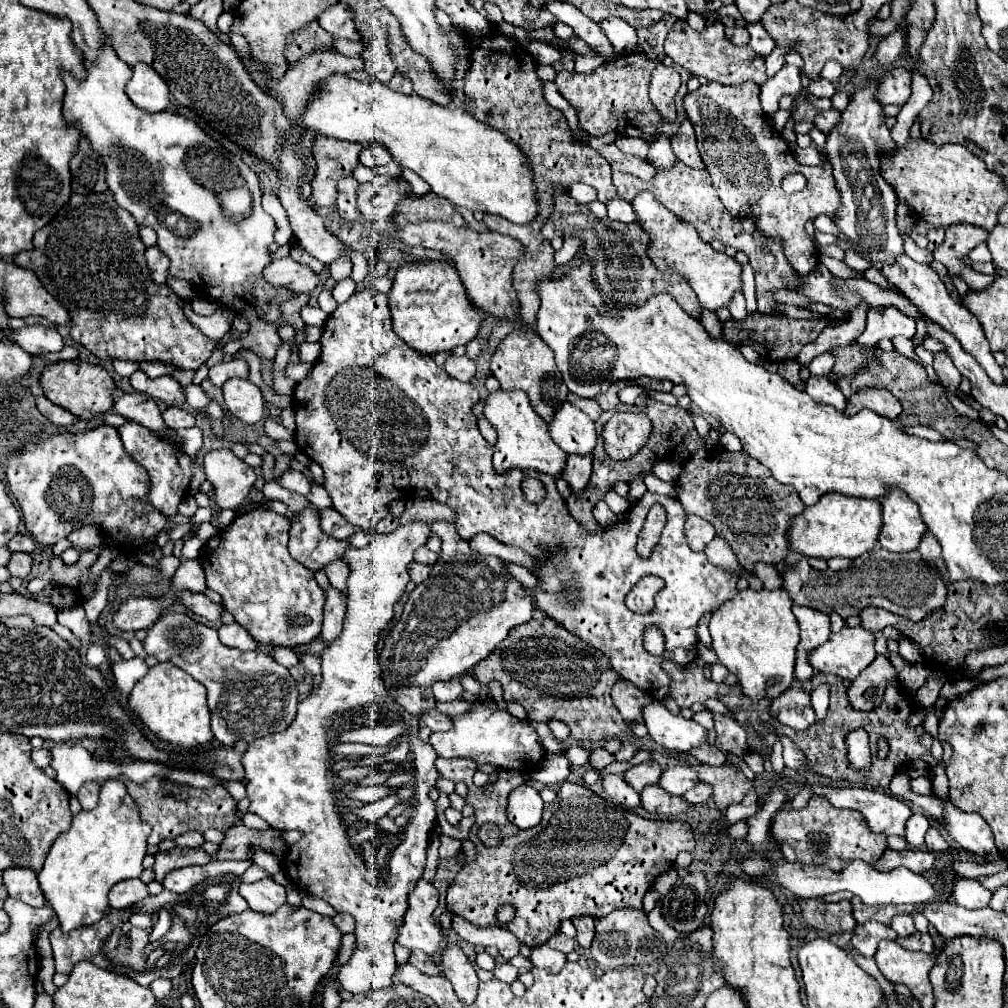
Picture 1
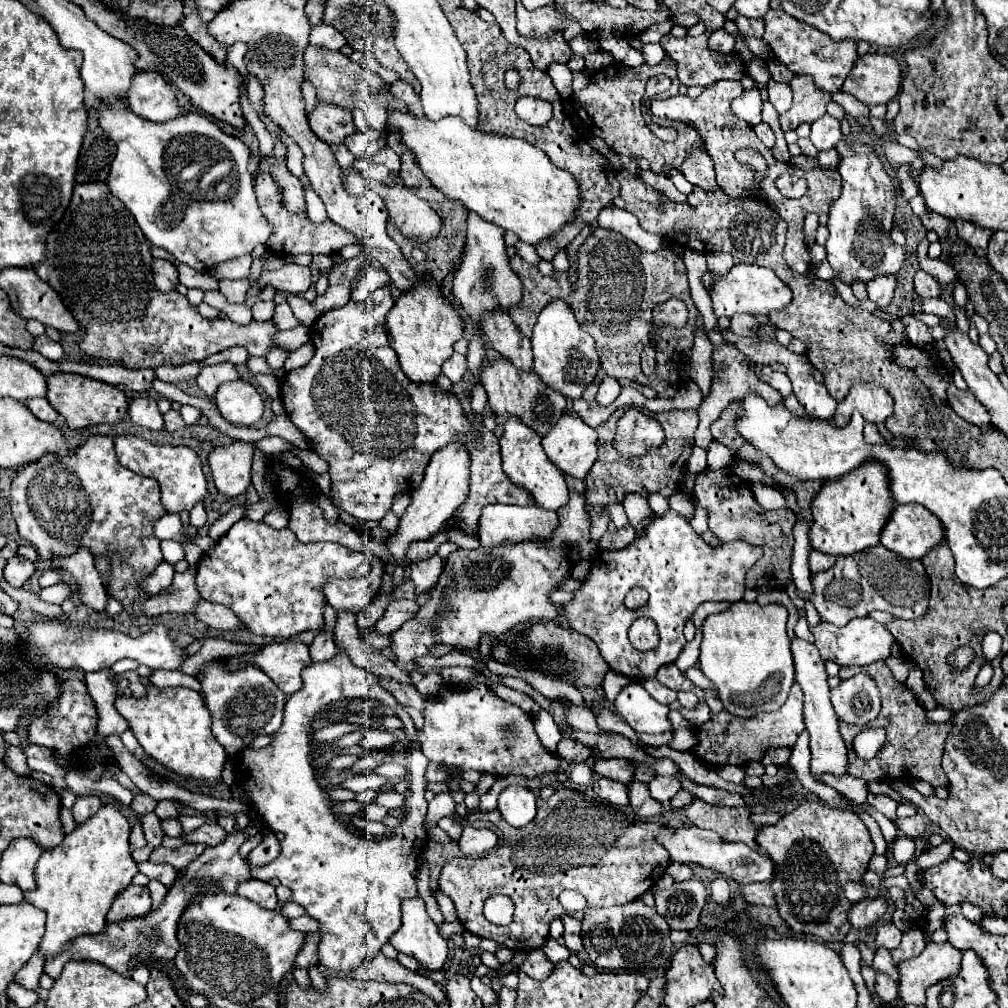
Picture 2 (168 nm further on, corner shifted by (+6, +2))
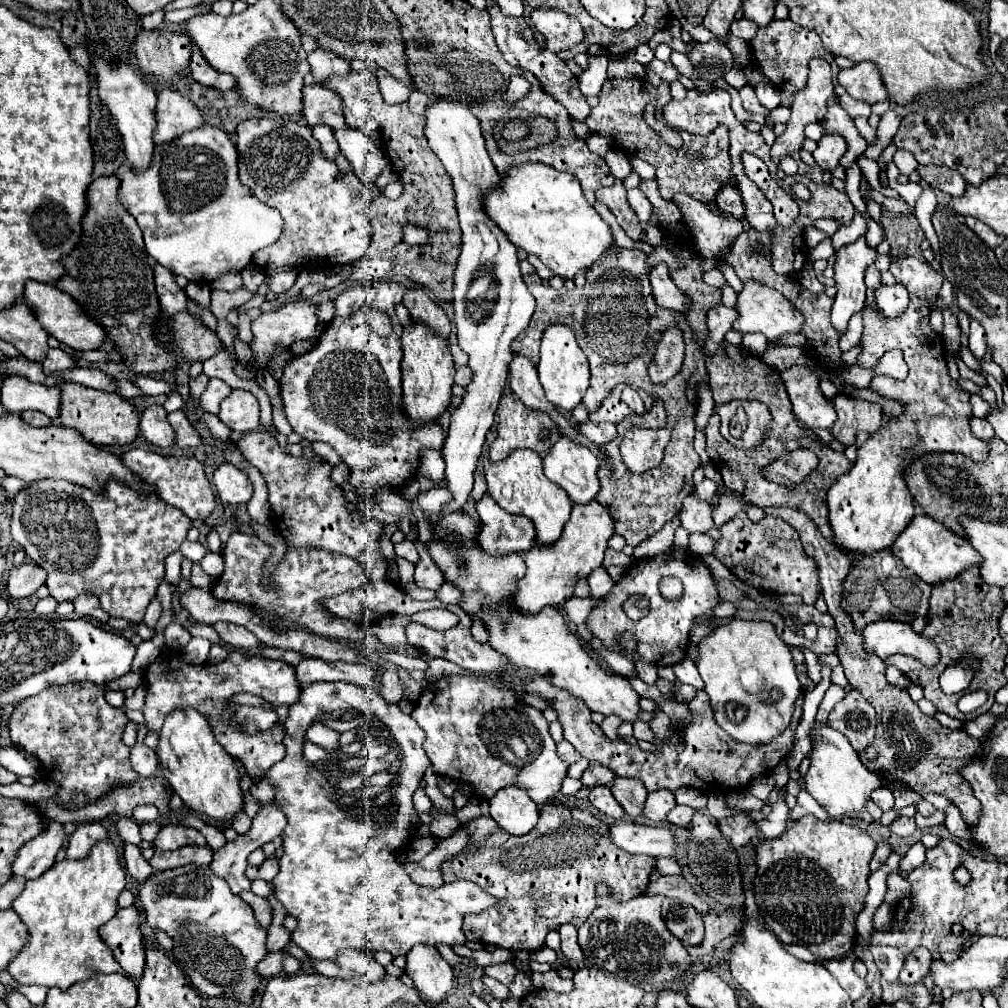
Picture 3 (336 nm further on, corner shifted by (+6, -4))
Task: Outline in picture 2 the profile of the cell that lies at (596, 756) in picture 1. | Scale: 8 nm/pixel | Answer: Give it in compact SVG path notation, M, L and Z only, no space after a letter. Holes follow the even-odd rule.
M562 738L560 742L558 742L558 756L562 756L564 760L568 760L570 764L572 762L586 762L588 758L592 758L594 756L594 748L590 748L590 746L584 746L584 744L578 744L578 742L574 742L574 740L570 740L570 738Z

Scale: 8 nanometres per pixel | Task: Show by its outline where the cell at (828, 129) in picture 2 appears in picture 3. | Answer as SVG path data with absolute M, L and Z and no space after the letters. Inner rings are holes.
M838 134L832 136L822 136L822 140L818 142L818 148L812 152L814 160L818 162L818 166L822 170L834 170L840 162L840 158L846 154L846 140Z

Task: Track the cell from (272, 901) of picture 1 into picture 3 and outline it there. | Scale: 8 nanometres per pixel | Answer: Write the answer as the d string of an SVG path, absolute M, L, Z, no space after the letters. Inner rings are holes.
M248 890L248 892L242 892L240 898L254 910L254 916L256 916L258 924L260 924L262 928L268 928L268 924L270 924L270 920L272 920L272 908L270 908L268 900L266 900L266 898L260 898L260 896L256 896L256 894L252 894L250 890Z

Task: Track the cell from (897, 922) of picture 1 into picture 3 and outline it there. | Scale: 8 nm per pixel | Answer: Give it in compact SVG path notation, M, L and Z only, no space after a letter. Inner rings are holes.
M870 946L870 952L874 956L874 962L886 982L896 982L898 974L902 970L904 954L890 946Z

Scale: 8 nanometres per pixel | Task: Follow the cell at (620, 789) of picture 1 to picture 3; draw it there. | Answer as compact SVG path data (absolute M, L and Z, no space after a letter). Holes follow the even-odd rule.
M594 786L588 794L588 800L592 802L592 806L602 814L602 816L608 816L608 818L614 818L614 820L620 820L624 818L624 810L622 806L614 800L612 792L608 786Z

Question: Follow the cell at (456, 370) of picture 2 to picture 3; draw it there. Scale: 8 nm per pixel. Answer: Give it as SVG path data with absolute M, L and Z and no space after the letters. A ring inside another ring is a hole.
M458 366L456 368L456 384L458 386L468 386L472 382L474 372L470 370L470 366Z

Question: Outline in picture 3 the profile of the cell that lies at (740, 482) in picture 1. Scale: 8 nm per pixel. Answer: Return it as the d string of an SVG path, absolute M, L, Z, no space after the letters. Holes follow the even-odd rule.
M746 512L738 514L722 528L722 540L716 542L714 556L728 566L728 570L744 584L762 590L762 592L776 592L776 594L798 594L806 604L816 604L820 596L820 582L818 582L818 566L816 562L804 552L798 532L784 520L774 516L766 516L760 522L750 522Z

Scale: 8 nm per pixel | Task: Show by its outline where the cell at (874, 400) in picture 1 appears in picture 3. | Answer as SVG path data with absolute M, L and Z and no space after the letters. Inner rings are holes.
M838 394L834 398L834 406L838 418L832 426L832 432L842 446L854 445L858 430L872 434L882 426L882 408L878 404Z

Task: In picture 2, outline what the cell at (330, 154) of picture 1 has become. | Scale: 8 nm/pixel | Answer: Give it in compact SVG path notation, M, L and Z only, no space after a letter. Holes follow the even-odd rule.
M316 104L308 120L312 132L320 140L326 140L326 144L344 144L346 136L354 134L356 130L352 114L346 108L332 104Z

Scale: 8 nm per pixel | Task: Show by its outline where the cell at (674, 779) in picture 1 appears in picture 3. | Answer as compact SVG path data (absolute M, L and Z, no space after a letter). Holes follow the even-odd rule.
M658 790L658 792L650 792L648 800L644 804L644 816L652 822L662 822L666 818L666 814L676 806L674 802L674 794L670 790Z

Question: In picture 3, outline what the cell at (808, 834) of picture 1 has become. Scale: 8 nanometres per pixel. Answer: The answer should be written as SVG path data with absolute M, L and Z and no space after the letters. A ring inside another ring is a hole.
M802 816L788 828L782 836L760 842L756 846L756 880L754 898L760 916L766 926L786 944L800 944L808 948L814 956L832 960L844 958L852 952L856 942L856 916L864 908L864 898L868 894L870 860L874 854L874 840L854 824L842 824L838 820L818 820L814 816Z

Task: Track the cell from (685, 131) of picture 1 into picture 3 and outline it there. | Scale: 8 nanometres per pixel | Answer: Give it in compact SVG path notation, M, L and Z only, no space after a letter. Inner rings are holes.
M726 186L724 192L720 192L718 198L716 198L716 206L718 206L722 212L732 214L732 216L738 218L738 220L746 220L744 202L742 202L742 196L740 196L740 190L738 190L738 188Z

